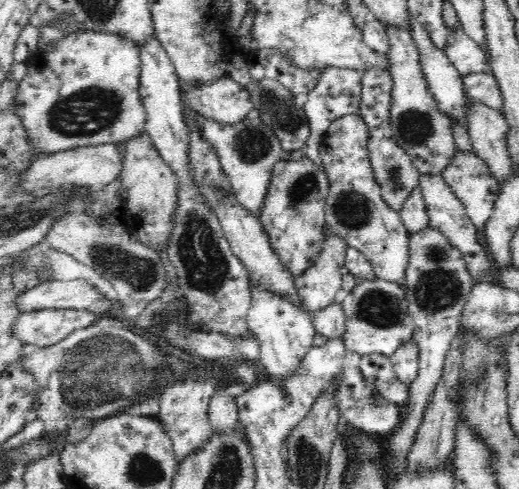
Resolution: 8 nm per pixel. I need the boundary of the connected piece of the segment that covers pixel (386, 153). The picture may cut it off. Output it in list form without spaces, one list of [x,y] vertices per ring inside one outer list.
[[[378,68],[367,70],[362,78],[362,99],[359,114],[370,132],[368,140],[370,161],[376,181],[382,188],[383,200],[389,205],[389,208],[399,212],[405,204],[405,200],[409,198],[409,194],[417,188],[420,172],[404,148],[401,148],[392,139],[390,114],[392,88],[393,79],[389,70],[378,70]]]

